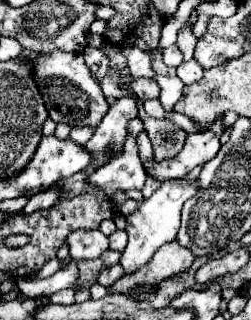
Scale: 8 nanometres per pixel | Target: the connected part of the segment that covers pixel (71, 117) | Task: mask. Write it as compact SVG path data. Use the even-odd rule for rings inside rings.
M52 51L44 55L36 53L30 57L30 63L32 63L32 77L38 83L40 95L44 99L44 105L52 121L68 123L70 127L78 127L78 125L96 127L102 121L102 117L108 111L108 103L100 85L92 79L82 53L74 53L74 55L64 51Z

